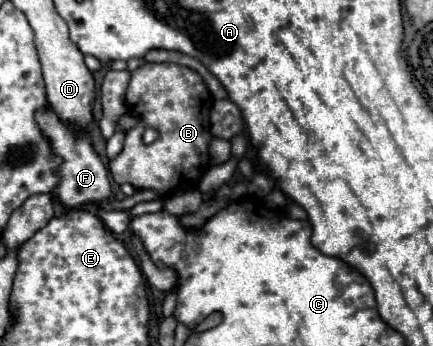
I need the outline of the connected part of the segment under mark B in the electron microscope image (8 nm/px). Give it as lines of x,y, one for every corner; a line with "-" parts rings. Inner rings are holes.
144,64
132,72
126,90
128,112
138,124
126,132
122,152
110,162
114,182
128,182
136,190
154,190
158,196
172,196
182,190
198,188
200,178
210,166
208,144
210,134
210,108
212,94
208,92
202,76
180,64
-
146,128
156,128
160,136
146,146
142,134

